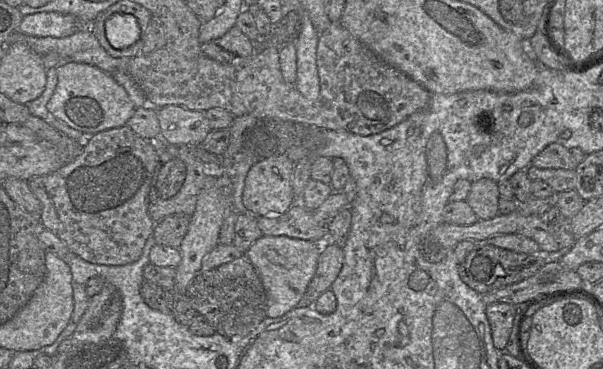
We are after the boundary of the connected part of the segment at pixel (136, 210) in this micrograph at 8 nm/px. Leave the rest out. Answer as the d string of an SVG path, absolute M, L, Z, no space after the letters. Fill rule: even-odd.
M127 125L99 132L87 142L79 156L58 171L31 178L28 185L41 203L40 221L60 238L70 252L97 265L126 265L137 261L156 223L147 209L148 193L160 150L153 141L134 133Z

